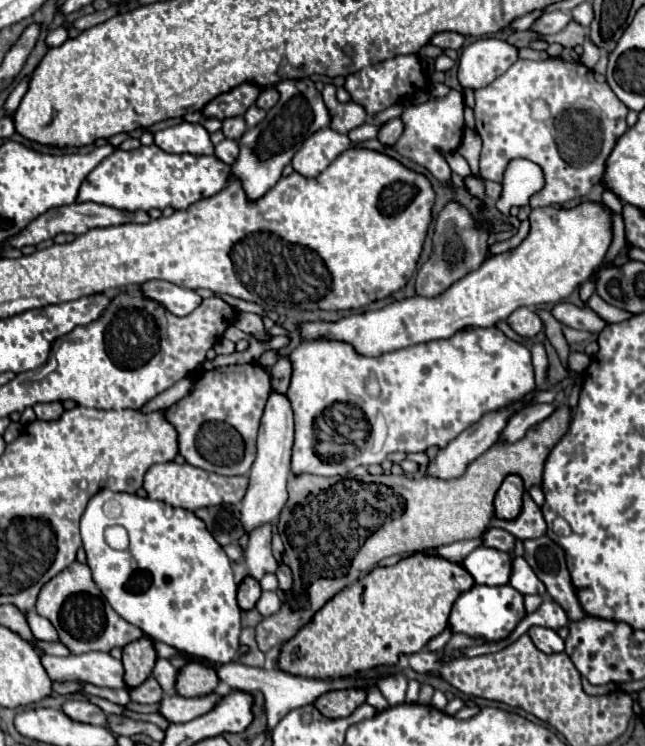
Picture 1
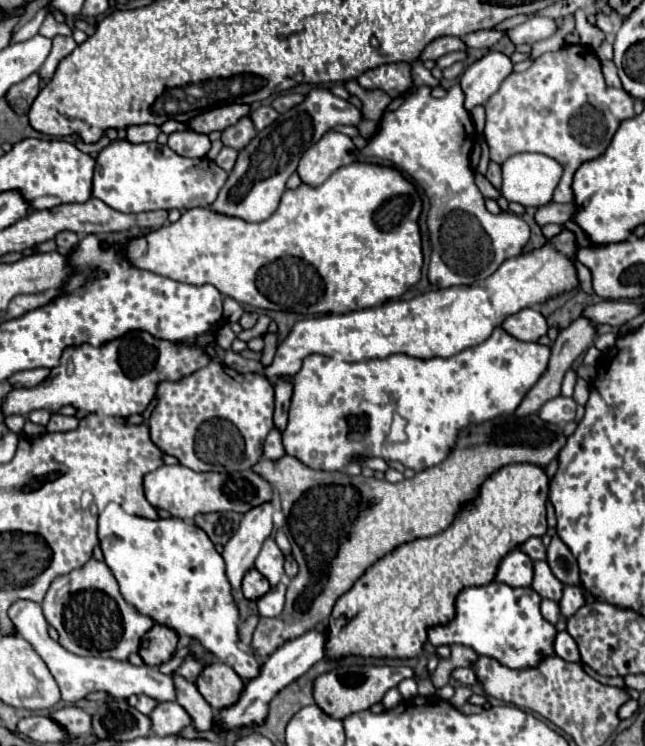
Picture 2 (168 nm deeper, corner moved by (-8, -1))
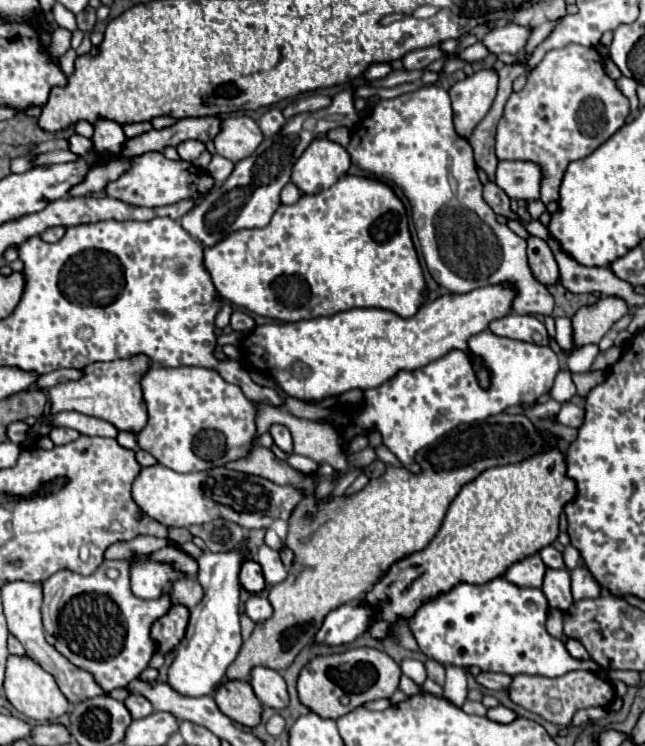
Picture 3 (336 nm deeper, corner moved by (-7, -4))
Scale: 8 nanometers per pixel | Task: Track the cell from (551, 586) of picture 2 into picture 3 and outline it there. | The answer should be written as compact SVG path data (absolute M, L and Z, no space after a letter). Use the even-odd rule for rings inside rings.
M548 569L542 591L546 593L552 609L566 611L574 603L572 591L570 591L570 571L568 569Z

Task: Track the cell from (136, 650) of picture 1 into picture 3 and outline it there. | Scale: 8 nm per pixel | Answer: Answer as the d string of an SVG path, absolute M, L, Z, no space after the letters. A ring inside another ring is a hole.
M172 605L172 609L152 625L152 639L158 645L160 653L172 651L186 633L188 627L188 609L184 605Z

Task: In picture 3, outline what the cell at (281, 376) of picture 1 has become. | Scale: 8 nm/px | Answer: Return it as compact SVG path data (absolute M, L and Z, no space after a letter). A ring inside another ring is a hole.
M272 425L272 427L270 427L270 435L272 435L274 443L276 443L284 453L292 453L292 435L290 435L288 427L284 427L284 425Z

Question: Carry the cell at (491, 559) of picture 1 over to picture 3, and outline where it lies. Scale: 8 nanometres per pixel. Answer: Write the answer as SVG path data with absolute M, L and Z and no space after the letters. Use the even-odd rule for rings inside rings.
M532 555L514 563L504 577L518 587L542 587L544 573L546 565L542 563L542 559L538 559L538 555Z

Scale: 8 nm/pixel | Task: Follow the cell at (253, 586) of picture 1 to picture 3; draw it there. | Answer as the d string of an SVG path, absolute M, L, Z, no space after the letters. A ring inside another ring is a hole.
M246 559L242 563L240 569L240 585L250 591L250 593L260 593L264 589L264 577L262 577L262 569L258 567L256 561Z

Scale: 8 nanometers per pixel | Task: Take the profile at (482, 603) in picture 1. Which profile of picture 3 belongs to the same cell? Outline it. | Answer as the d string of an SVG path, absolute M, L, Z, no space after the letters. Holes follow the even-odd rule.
M496 577L484 585L458 583L448 593L422 603L408 619L408 627L420 651L442 663L456 667L480 667L482 671L500 671L506 675L544 675L560 677L568 671L598 671L592 659L574 659L564 643L546 631L548 599L542 589L518 587L504 577Z

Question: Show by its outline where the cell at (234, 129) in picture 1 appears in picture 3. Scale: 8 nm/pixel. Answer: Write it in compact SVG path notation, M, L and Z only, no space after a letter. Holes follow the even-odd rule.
M236 115L222 121L220 133L214 137L214 145L218 155L230 159L232 163L238 163L246 159L246 155L252 155L262 139L264 135L254 119Z

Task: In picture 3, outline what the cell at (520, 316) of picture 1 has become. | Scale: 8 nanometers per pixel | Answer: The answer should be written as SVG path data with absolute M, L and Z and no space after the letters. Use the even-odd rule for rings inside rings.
M512 313L506 317L494 319L488 329L498 337L528 341L528 343L536 343L536 345L548 345L548 333L546 333L544 323L532 315Z

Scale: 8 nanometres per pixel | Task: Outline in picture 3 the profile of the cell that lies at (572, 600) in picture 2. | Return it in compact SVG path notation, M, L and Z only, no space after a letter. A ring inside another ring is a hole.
M580 563L578 567L574 567L574 571L570 571L572 575L572 595L576 601L586 599L586 597L598 597L602 587L600 583L590 575L590 571L586 571L586 565Z

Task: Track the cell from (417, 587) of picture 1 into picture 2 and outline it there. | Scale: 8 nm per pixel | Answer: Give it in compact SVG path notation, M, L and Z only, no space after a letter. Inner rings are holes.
M509 464L499 468L481 486L479 496L461 508L455 522L431 538L419 538L399 546L385 558L377 560L349 592L345 592L331 614L325 628L329 660L341 660L345 656L361 658L415 658L423 654L427 644L427 628L431 624L447 624L455 616L455 596L467 586L483 586L495 578L499 560L525 542L531 536L543 536L547 530L545 500L549 492L549 480L545 470L533 464Z

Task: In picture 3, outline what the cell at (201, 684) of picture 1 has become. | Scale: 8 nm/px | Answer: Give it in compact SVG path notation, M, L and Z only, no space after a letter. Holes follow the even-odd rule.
M228 681L222 683L214 695L220 711L232 721L238 721L246 727L256 727L262 715L262 703L254 695L254 689L248 681Z

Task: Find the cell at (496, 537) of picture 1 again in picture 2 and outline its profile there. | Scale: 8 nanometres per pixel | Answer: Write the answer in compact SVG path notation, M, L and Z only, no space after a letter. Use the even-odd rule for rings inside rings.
M537 536L525 540L525 542L519 544L517 548L523 550L527 556L531 556L531 560L545 560L545 546L543 546L541 538L537 538Z

